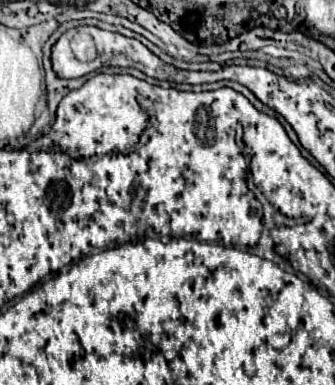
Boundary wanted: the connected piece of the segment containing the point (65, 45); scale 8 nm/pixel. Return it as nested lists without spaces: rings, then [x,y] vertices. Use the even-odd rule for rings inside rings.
[[[71,29],[71,31],[63,33],[59,37],[59,41],[53,45],[53,53],[51,53],[53,69],[63,79],[77,79],[77,77],[83,77],[83,75],[87,75],[87,73],[97,69],[97,61],[83,63],[83,61],[75,59],[75,55],[71,51],[71,39],[73,39],[75,31],[77,29]]]

